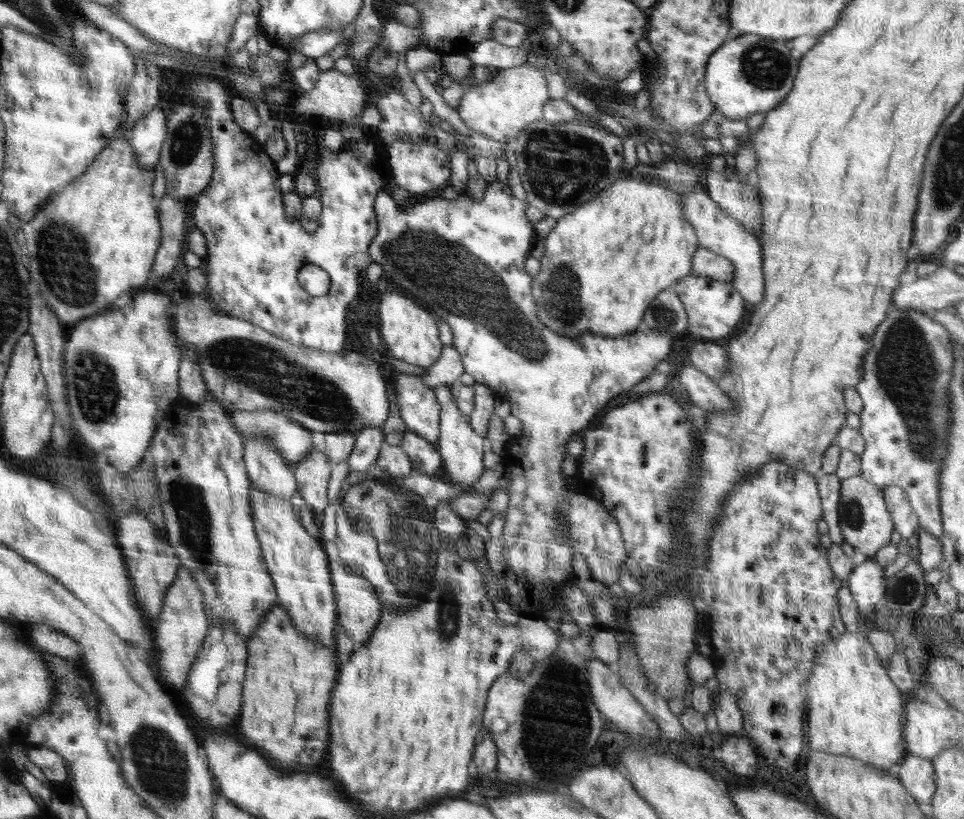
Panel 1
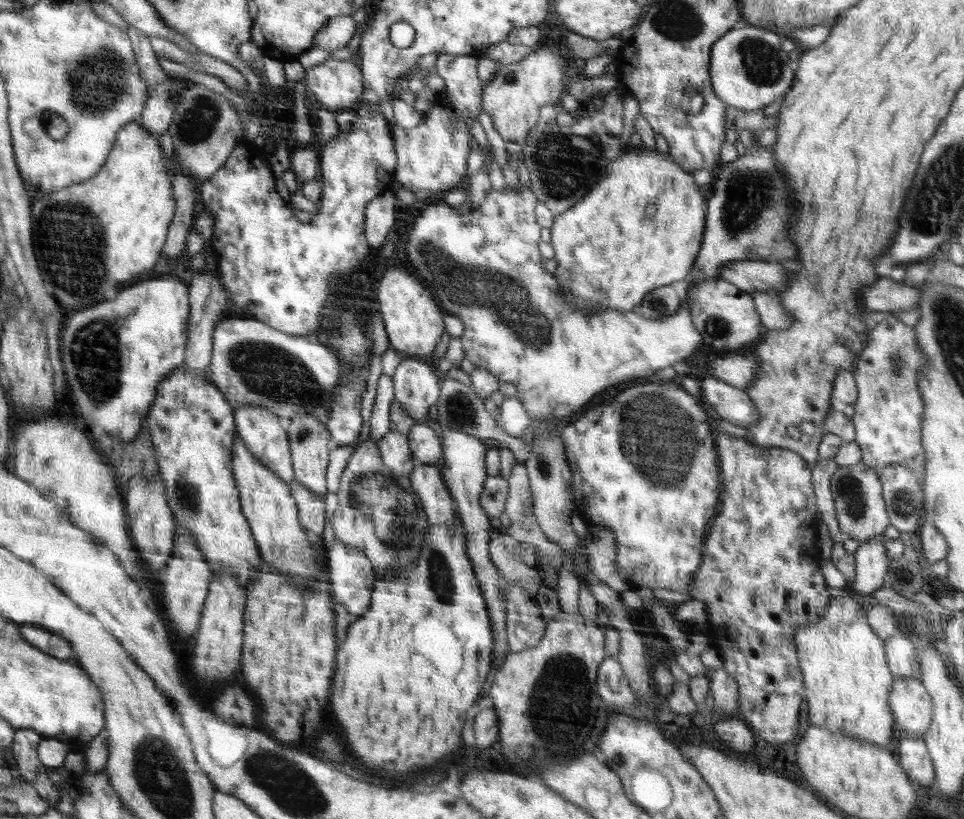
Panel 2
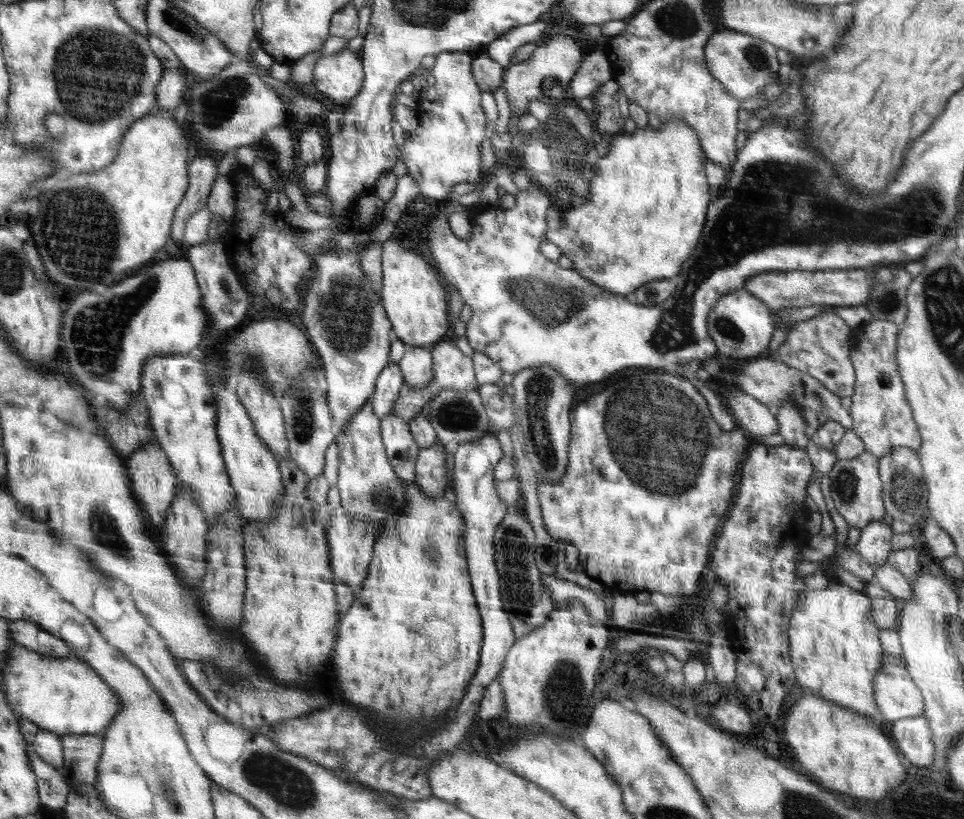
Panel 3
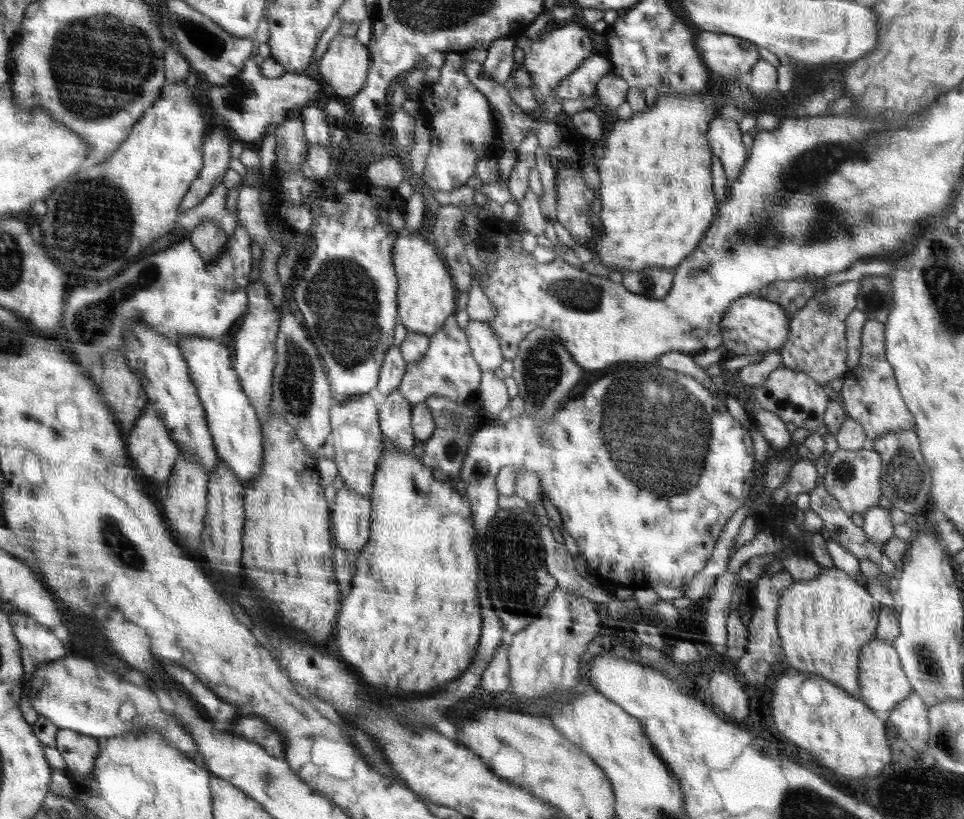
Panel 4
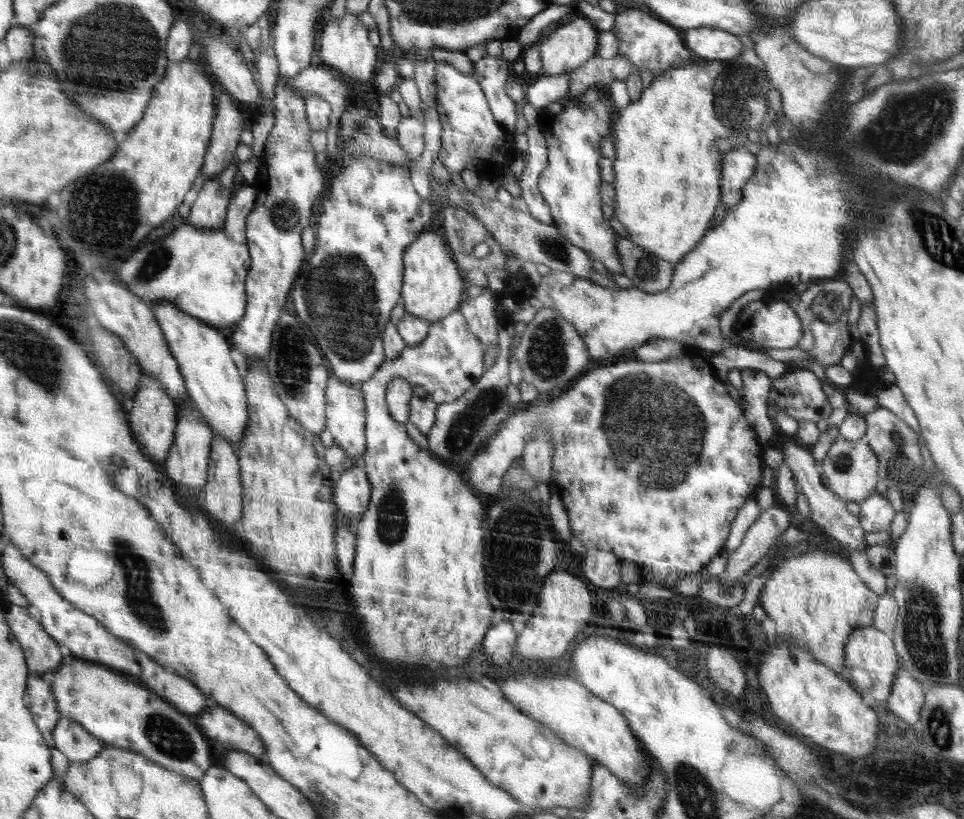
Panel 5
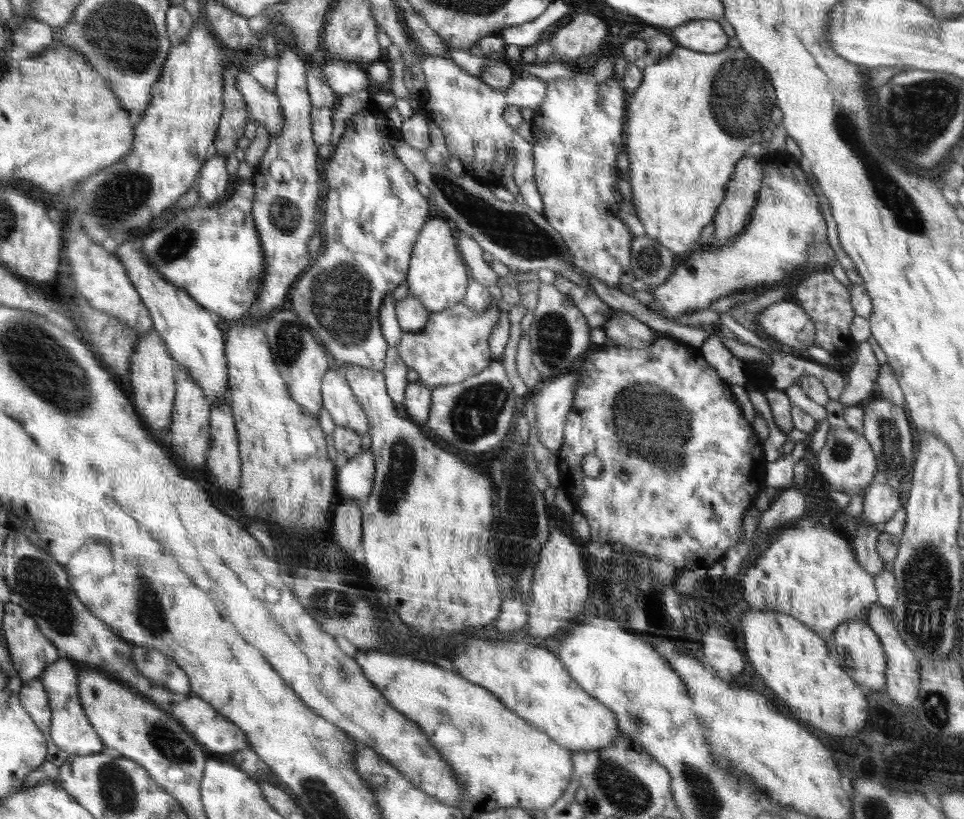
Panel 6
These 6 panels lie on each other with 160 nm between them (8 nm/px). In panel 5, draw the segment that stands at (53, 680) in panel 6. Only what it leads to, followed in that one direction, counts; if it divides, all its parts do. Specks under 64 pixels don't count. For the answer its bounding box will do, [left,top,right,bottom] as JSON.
[53,716,105,762]

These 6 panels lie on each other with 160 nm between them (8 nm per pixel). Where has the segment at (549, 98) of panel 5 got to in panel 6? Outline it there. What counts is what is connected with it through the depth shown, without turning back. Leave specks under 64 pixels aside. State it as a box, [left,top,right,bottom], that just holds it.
[418,55,546,212]

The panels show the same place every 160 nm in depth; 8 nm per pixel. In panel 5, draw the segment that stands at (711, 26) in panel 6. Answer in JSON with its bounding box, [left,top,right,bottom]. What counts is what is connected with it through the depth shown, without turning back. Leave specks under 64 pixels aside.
[683,27,744,61]

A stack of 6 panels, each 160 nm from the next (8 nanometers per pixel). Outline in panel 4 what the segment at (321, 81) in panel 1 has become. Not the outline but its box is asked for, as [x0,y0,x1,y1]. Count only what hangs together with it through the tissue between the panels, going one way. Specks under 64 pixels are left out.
[318,35,372,97]

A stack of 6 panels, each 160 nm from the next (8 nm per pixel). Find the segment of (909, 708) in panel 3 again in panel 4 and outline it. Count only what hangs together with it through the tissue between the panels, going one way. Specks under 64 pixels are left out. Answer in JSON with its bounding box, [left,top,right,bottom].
[854,637,914,712]

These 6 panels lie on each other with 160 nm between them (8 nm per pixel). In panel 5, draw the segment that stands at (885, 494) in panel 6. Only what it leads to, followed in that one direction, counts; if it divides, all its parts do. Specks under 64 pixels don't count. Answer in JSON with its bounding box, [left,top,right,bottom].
[859,493,897,532]

